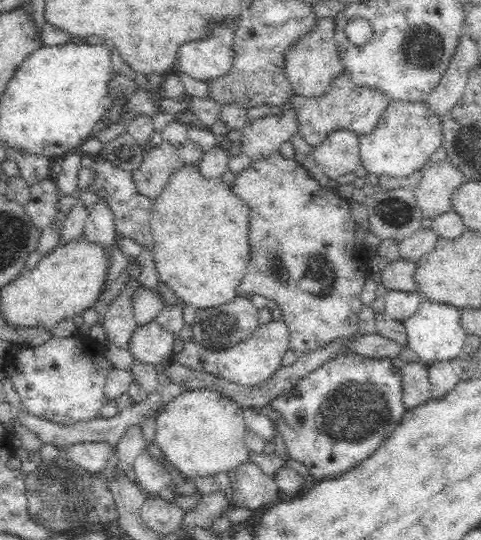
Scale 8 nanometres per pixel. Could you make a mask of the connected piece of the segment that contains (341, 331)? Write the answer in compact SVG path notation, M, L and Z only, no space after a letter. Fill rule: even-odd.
M280 152L251 161L244 171L236 175L231 186L250 206L251 223L250 262L235 288L235 297L247 298L259 294L266 299L275 299L282 318L290 326L290 349L298 353L319 349L333 342L339 343L361 333L360 295L365 279L361 271L365 267L357 265L357 257L347 255L357 251L361 253L361 247L371 248L366 240L356 236L357 229L349 216L347 199L341 198L337 190L331 187L322 187L303 165L296 160L286 159Z

